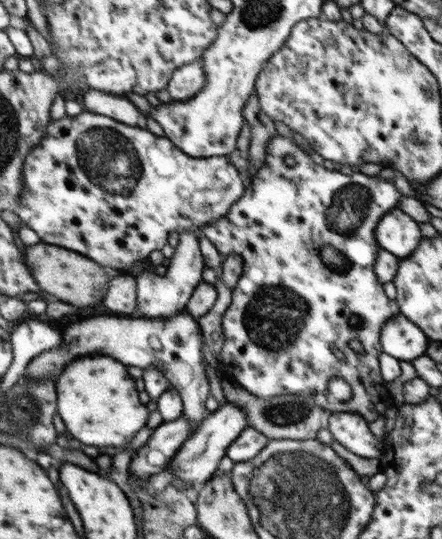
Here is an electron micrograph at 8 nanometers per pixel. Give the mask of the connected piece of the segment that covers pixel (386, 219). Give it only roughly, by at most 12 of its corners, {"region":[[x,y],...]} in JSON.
{"region":[[397,207],[375,227],[380,248],[398,259],[423,237],[418,222]]}

